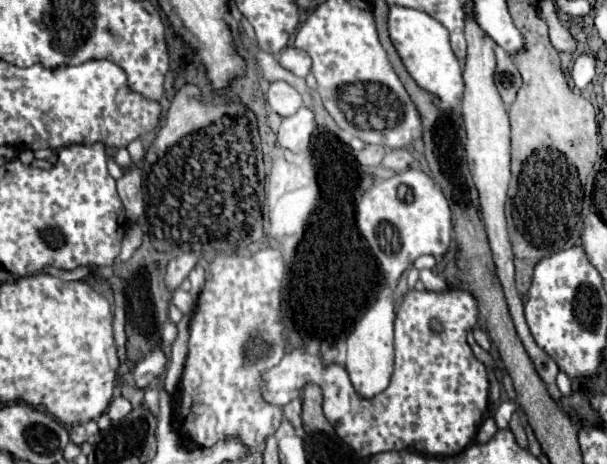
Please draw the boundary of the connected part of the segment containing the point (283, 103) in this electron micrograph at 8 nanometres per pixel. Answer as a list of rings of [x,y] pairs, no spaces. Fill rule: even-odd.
[[[286,81],[270,83],[270,87],[266,91],[266,101],[268,101],[270,109],[280,113],[282,117],[296,113],[302,107],[300,93],[292,85],[288,85]]]

